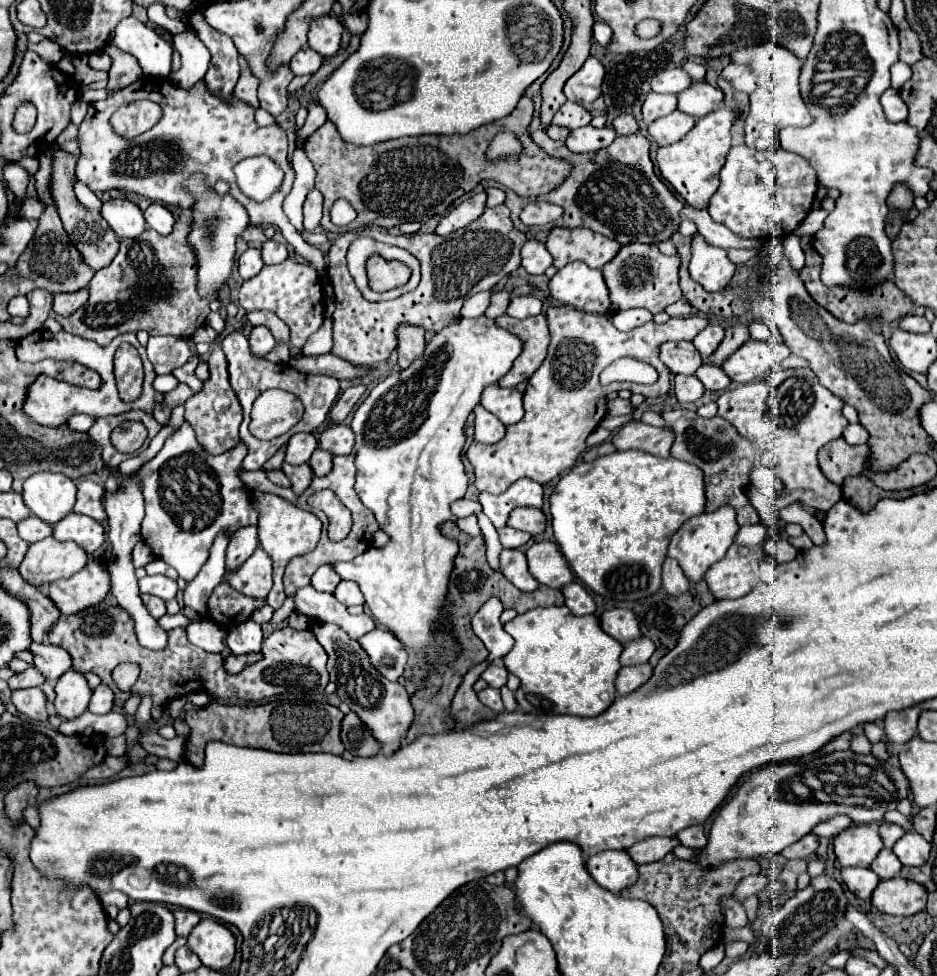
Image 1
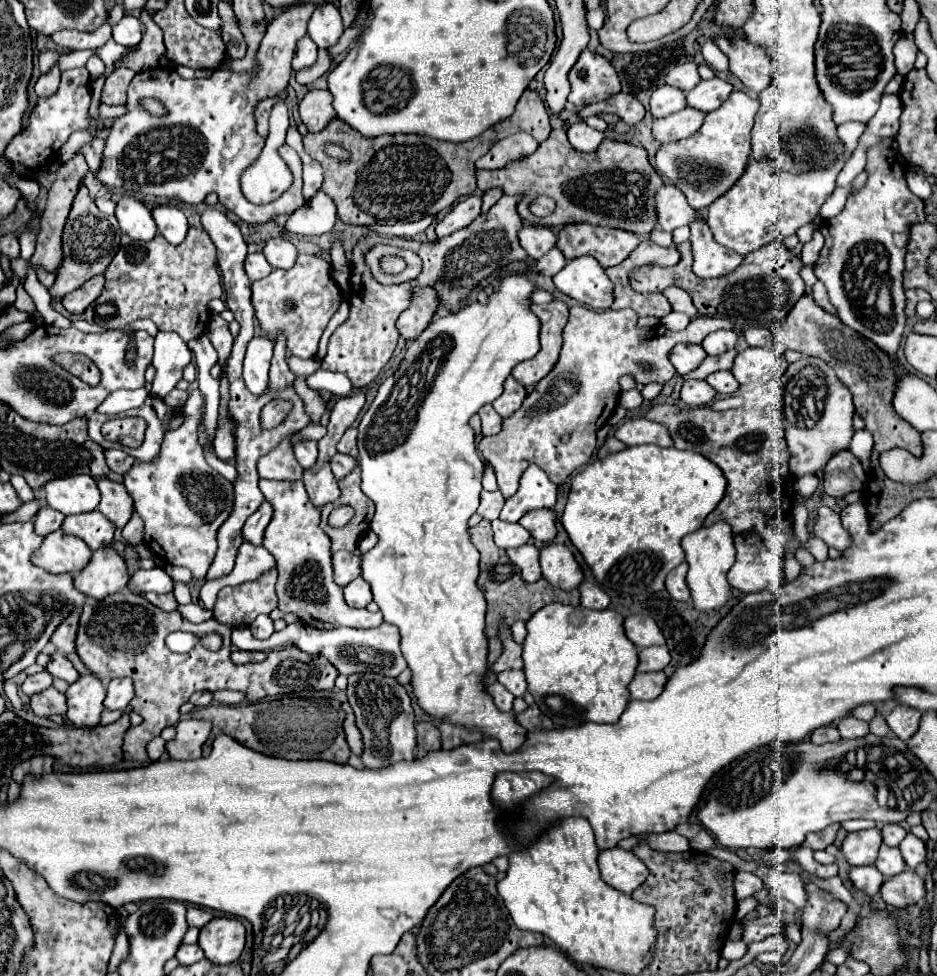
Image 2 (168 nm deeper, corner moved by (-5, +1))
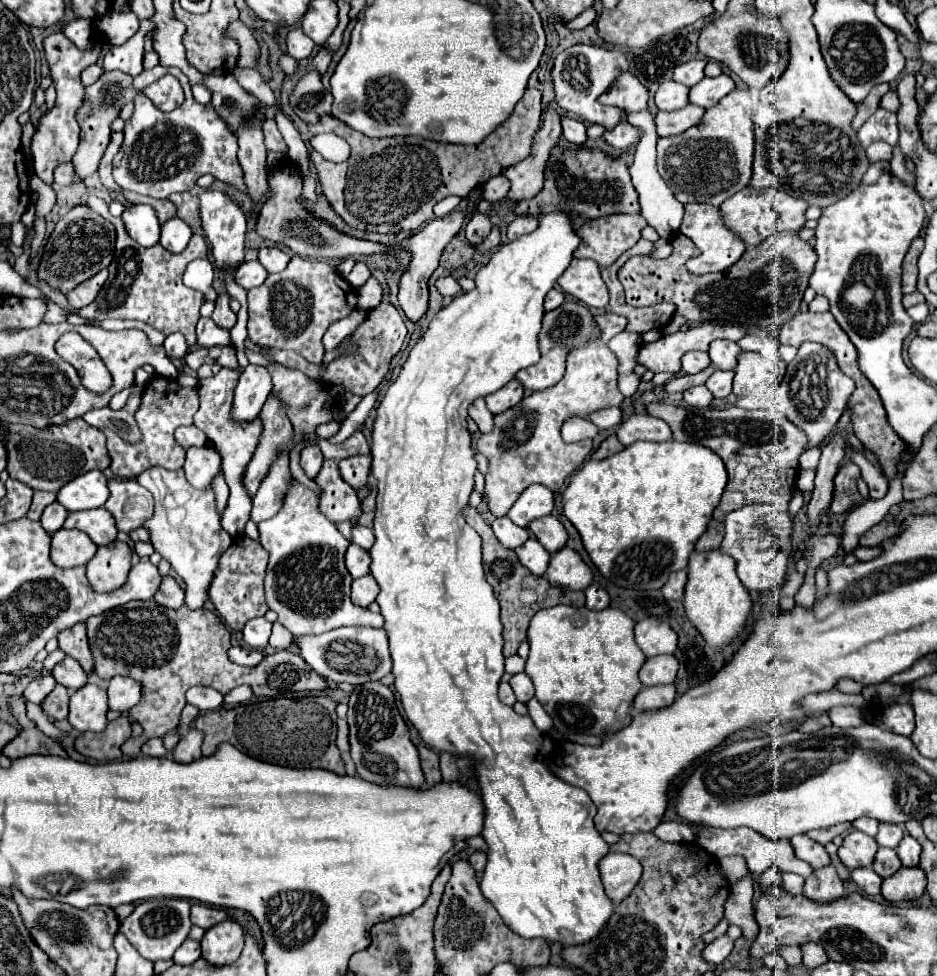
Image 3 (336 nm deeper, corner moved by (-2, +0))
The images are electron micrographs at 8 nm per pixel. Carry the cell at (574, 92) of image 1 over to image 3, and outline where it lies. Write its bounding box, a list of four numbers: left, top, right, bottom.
[552,43,628,129]

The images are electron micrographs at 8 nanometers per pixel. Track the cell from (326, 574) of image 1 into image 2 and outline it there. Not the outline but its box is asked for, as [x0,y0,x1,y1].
[331,552,361,586]

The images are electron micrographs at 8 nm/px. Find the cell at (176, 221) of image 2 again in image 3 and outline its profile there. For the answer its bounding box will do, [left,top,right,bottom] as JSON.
[160,217,192,253]

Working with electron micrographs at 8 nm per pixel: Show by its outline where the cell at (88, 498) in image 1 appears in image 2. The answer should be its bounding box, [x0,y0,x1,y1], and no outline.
[97,480,133,528]

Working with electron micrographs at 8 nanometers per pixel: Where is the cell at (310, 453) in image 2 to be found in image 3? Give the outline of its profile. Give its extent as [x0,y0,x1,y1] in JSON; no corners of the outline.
[300,447,324,479]

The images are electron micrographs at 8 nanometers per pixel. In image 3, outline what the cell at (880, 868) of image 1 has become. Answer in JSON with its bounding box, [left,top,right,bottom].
[872,847,902,877]

